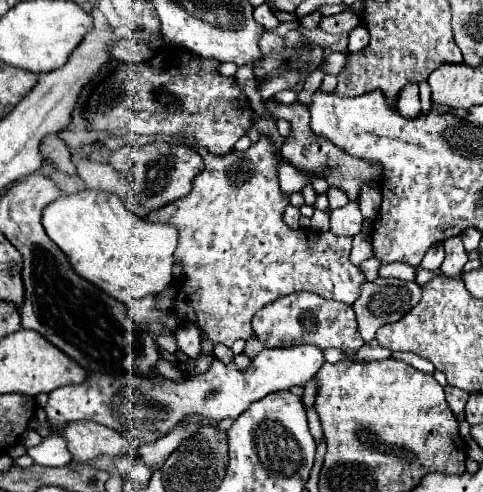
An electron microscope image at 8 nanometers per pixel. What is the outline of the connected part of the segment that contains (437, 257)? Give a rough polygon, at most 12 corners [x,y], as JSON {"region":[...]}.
{"region":[[436,243],[426,251],[420,267],[432,271],[444,261],[444,247]]}

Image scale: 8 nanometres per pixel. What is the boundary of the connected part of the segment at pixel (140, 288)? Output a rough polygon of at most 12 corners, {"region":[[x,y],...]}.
{"region":[[106,191],[42,213],[74,271],[116,301],[172,281],[176,227]]}

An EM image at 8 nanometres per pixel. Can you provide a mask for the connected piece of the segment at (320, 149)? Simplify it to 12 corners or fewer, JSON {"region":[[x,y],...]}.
{"region":[[264,101],[292,125],[284,157],[358,199],[360,183],[379,181],[382,166],[344,155],[312,133],[308,107]]}

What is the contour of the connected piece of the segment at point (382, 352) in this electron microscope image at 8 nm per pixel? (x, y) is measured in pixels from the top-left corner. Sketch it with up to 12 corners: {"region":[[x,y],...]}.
{"region":[[364,345],[354,359],[388,359],[392,353],[382,347]]}

